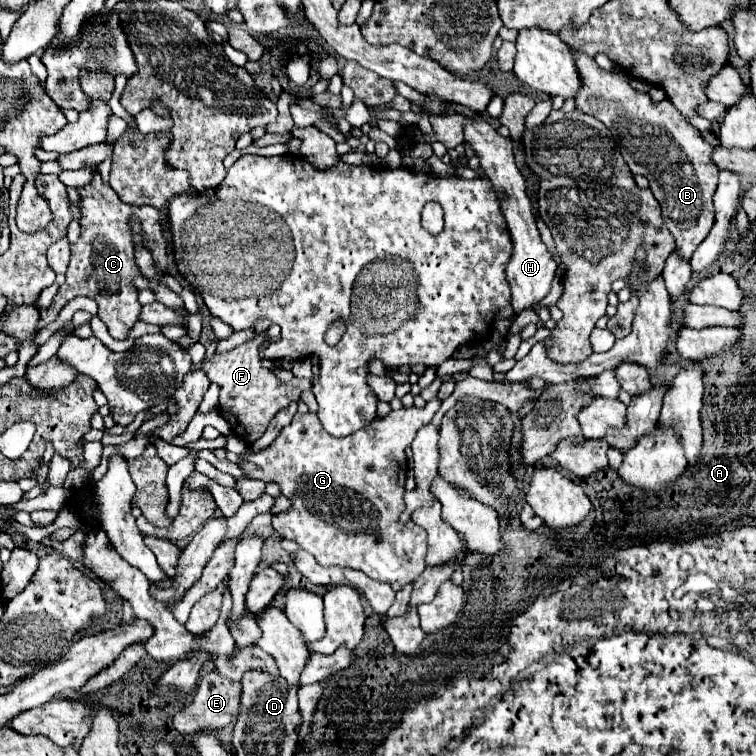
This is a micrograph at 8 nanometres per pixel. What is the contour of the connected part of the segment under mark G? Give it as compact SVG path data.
M434 398L434 400L430 400L424 408L412 406L412 408L390 410L384 418L376 418L376 420L370 422L366 428L362 428L362 430L358 430L358 432L354 432L354 434L339 438L330 436L330 434L322 428L322 424L320 424L320 420L318 420L316 414L312 414L312 412L296 414L296 416L292 418L292 424L286 426L286 428L282 428L282 432L278 434L278 438L276 438L268 448L264 448L264 450L252 450L252 448L248 446L246 452L240 454L238 468L240 468L240 470L244 472L244 476L250 478L250 480L262 480L262 482L266 482L266 484L268 484L268 482L276 482L276 484L280 486L280 492L290 500L292 506L290 506L286 512L274 514L274 518L272 518L272 528L274 528L282 538L294 540L302 550L310 552L320 566L348 566L348 568L354 568L354 570L364 572L364 574L370 576L372 580L388 582L394 590L400 590L402 586L406 586L408 582L412 582L414 578L418 578L418 576L424 572L424 568L426 568L426 564L424 564L424 556L426 556L426 530L424 530L424 528L418 528L412 520L406 522L406 524L398 524L398 516L400 516L402 510L404 510L404 500L402 500L402 496L404 496L404 482L406 482L406 470L408 470L408 462L406 462L404 450L406 450L406 446L412 444L414 432L416 432L422 424L428 424L428 422L432 420L432 416L438 412L440 404L442 404L442 402L440 402L438 398Z

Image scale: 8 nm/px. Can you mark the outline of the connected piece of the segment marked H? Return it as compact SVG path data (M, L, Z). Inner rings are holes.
M466 116L466 122L464 122L464 140L478 156L484 176L492 182L492 188L498 194L500 208L508 224L508 232L512 238L512 256L506 266L506 280L510 284L512 308L516 314L520 314L524 308L538 308L538 302L550 292L550 284L558 264L552 260L544 242L540 240L540 232L532 216L530 200L526 196L526 182L514 164L514 152L512 152L514 142L510 138L500 136L488 122L478 122L474 126L474 118L470 116Z

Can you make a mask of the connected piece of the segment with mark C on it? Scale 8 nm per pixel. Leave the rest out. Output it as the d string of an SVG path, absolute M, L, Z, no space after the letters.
M94 172L92 180L78 188L80 194L80 210L82 210L82 234L78 242L70 244L72 256L68 262L66 270L66 282L60 286L58 294L54 296L50 308L40 310L40 330L46 328L50 322L54 322L60 314L60 310L76 296L86 296L92 298L98 304L100 310L100 320L108 326L108 332L116 340L124 340L128 330L138 322L138 312L140 312L140 302L138 302L138 290L132 286L132 278L138 276L138 268L134 268L134 246L132 246L132 232L128 218L134 214L142 222L142 230L146 234L146 242L150 244L154 262L158 264L158 270L166 272L170 254L166 250L166 238L162 232L162 222L160 222L160 212L152 206L144 208L134 208L130 204L124 204L118 194L102 182L100 174Z

